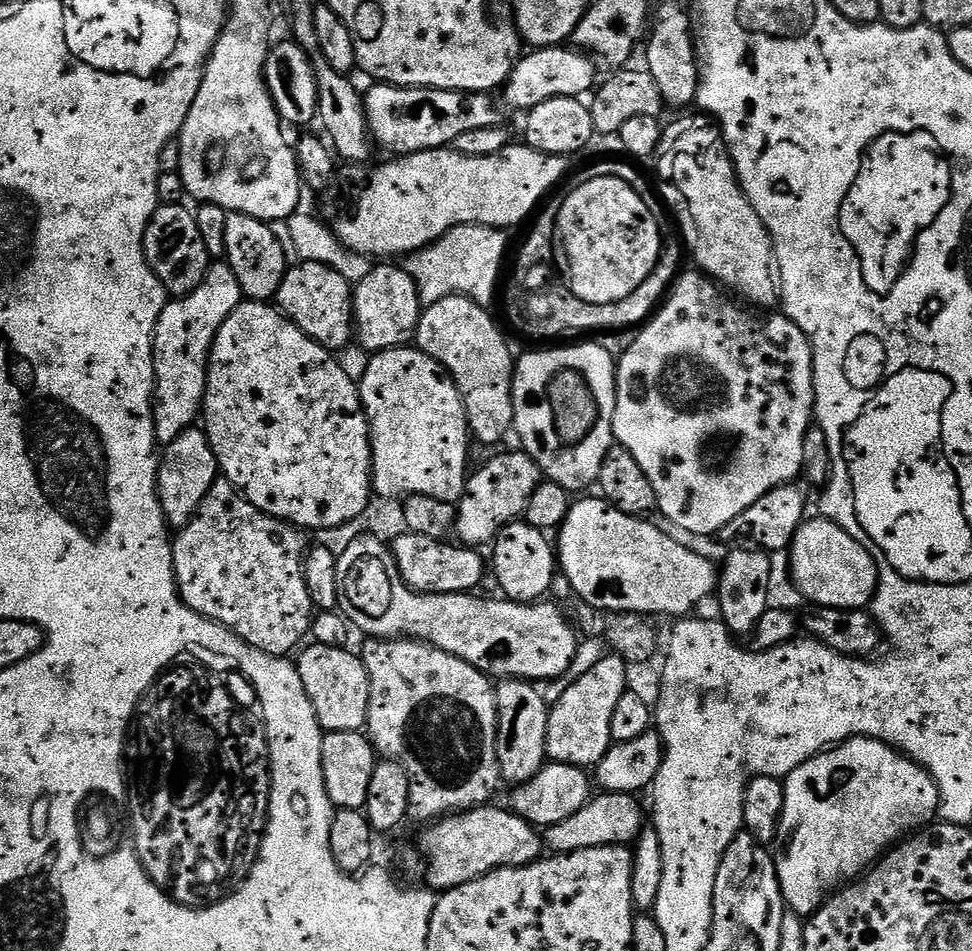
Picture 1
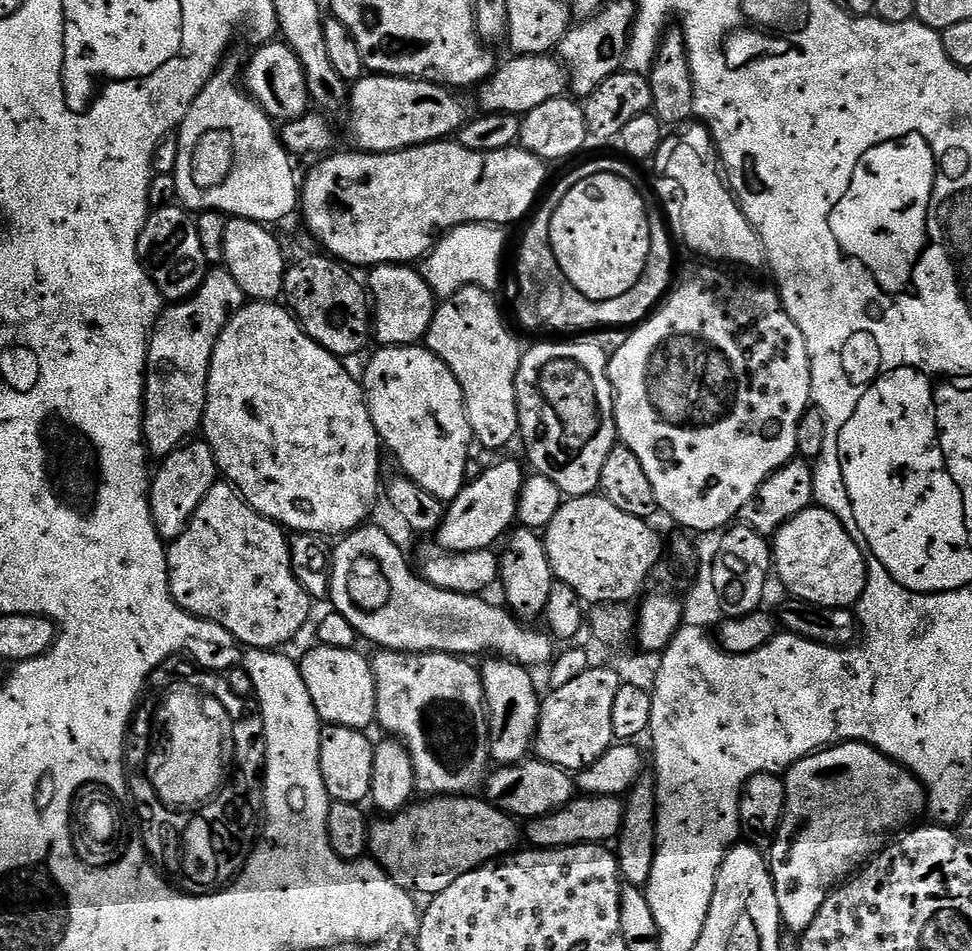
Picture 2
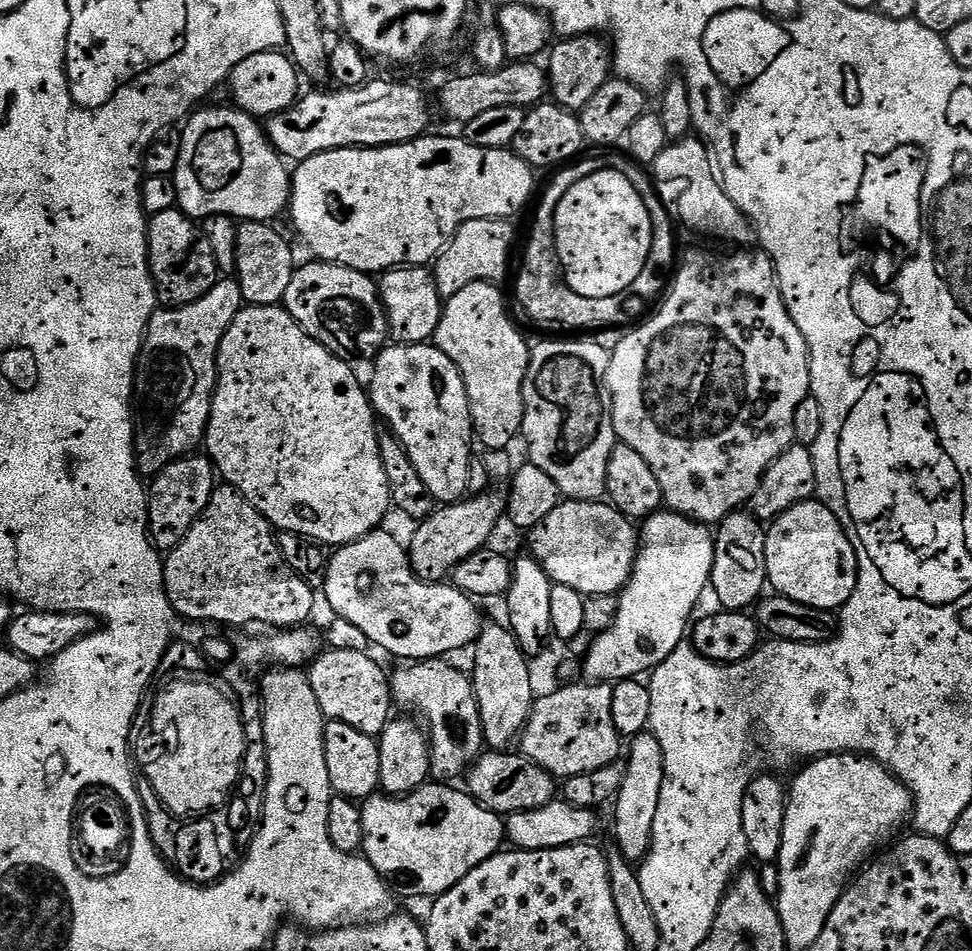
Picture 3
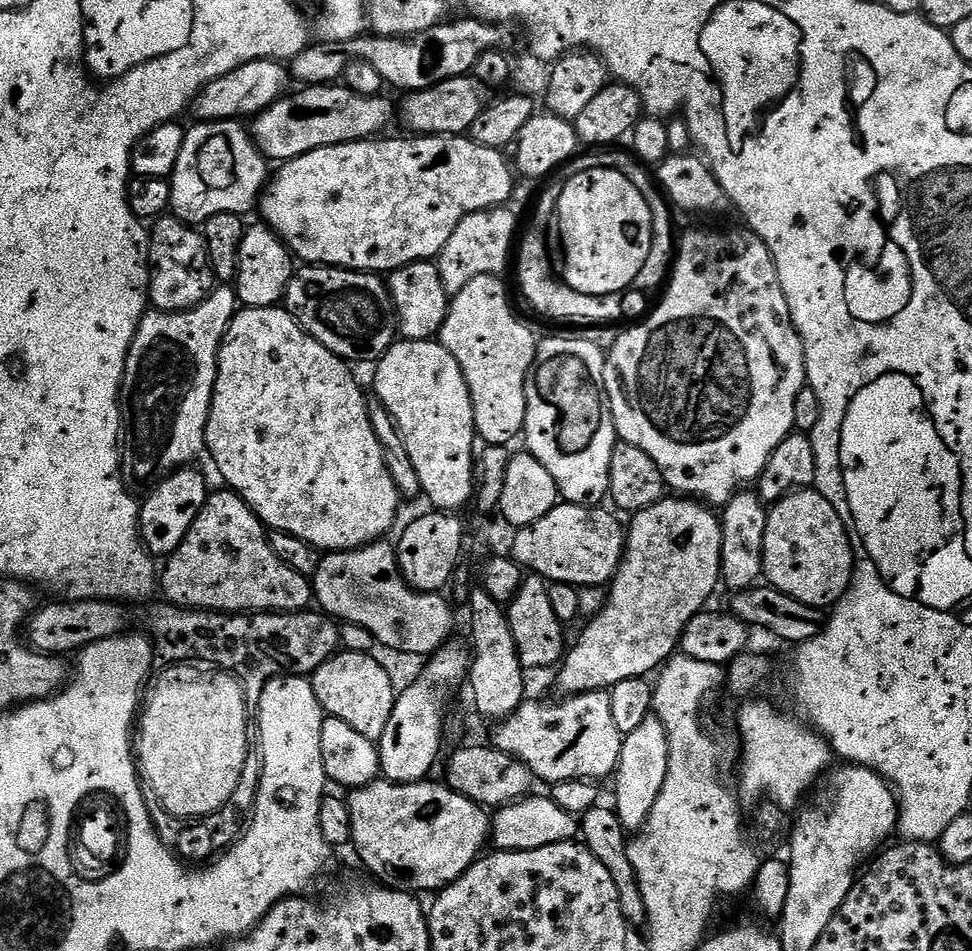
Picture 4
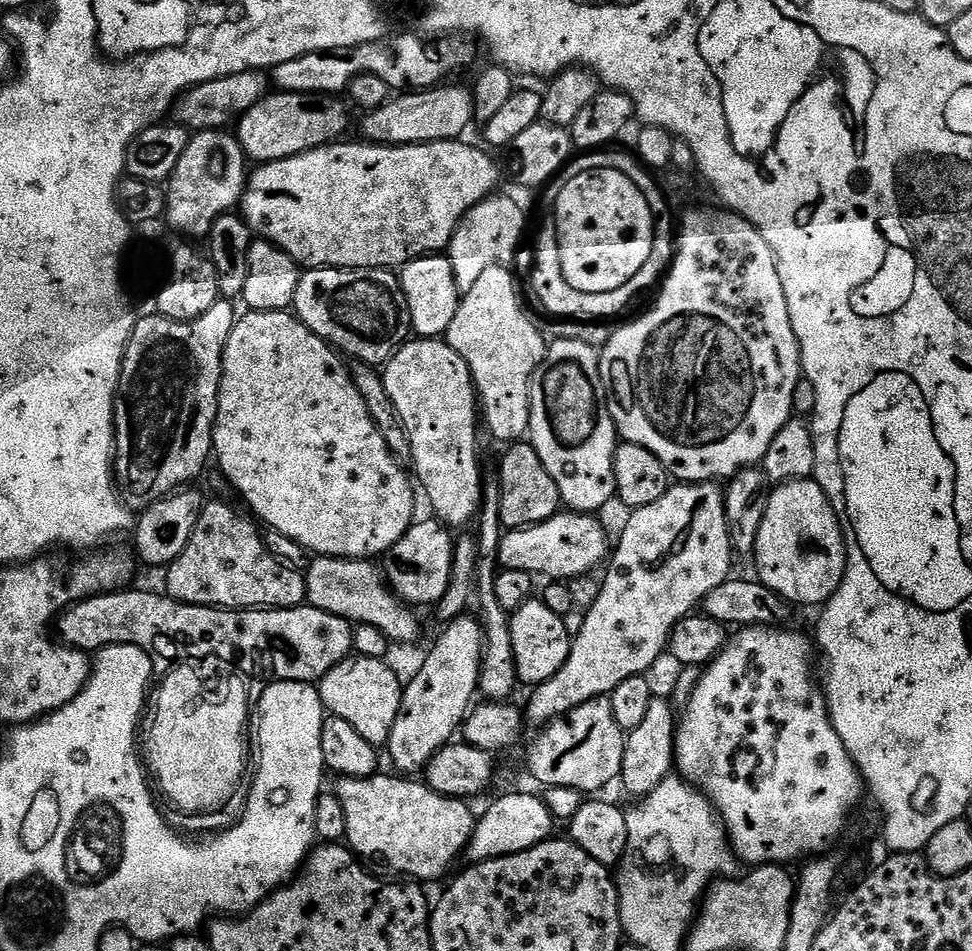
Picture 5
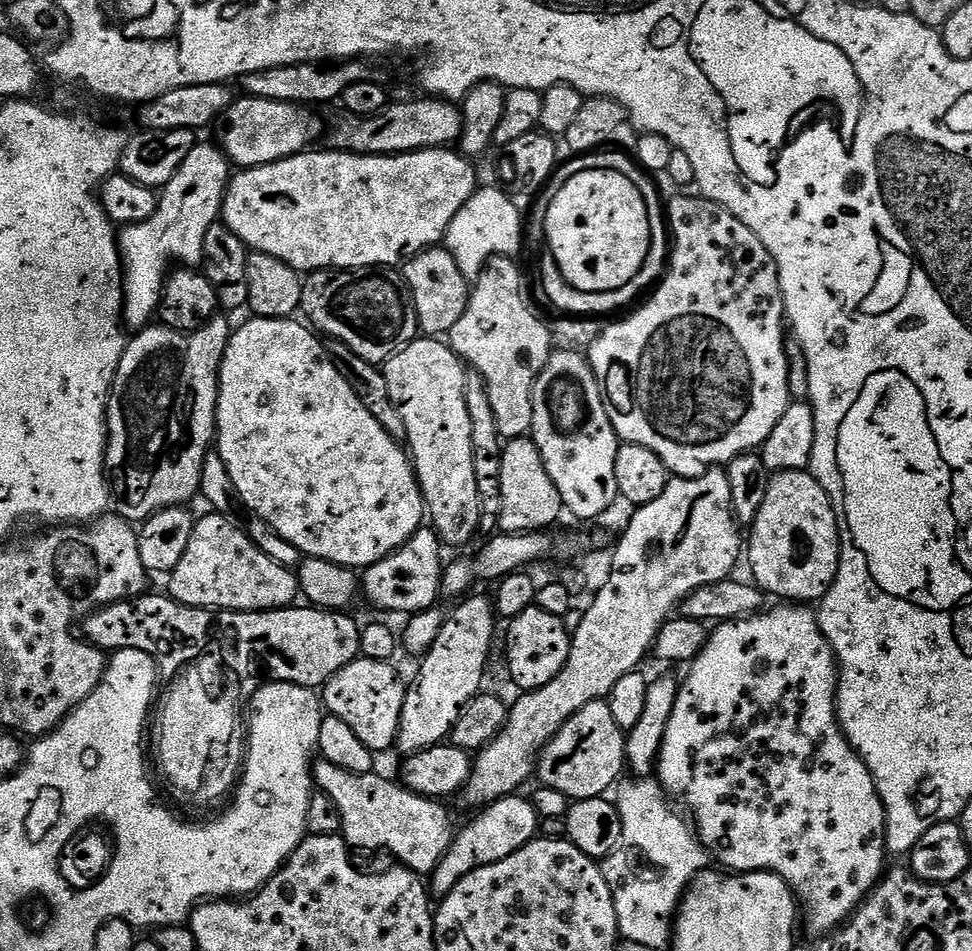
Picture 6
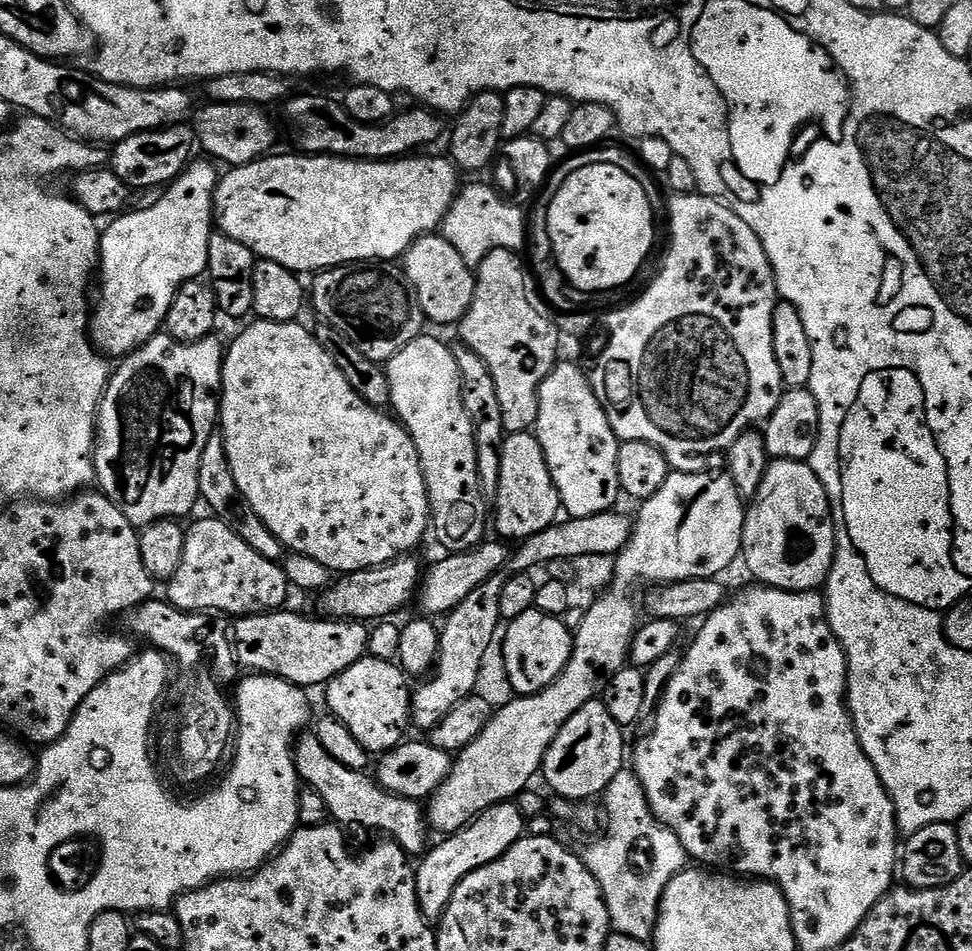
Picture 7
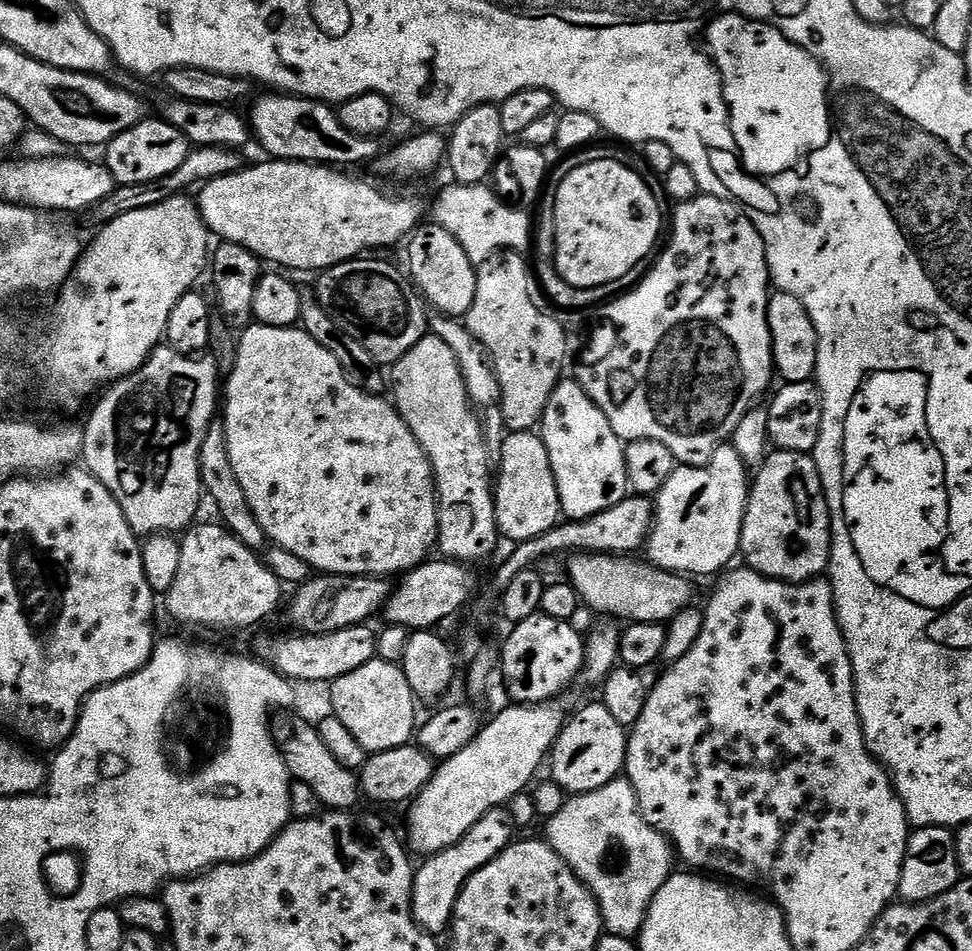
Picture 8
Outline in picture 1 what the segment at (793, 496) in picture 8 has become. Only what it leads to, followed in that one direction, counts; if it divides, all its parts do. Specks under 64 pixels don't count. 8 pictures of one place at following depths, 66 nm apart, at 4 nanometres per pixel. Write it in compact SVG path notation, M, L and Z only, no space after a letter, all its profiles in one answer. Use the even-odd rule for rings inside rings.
M805 519L790 545L792 580L797 590L812 606L867 609L876 597L880 577L874 558L833 520L815 519Z

